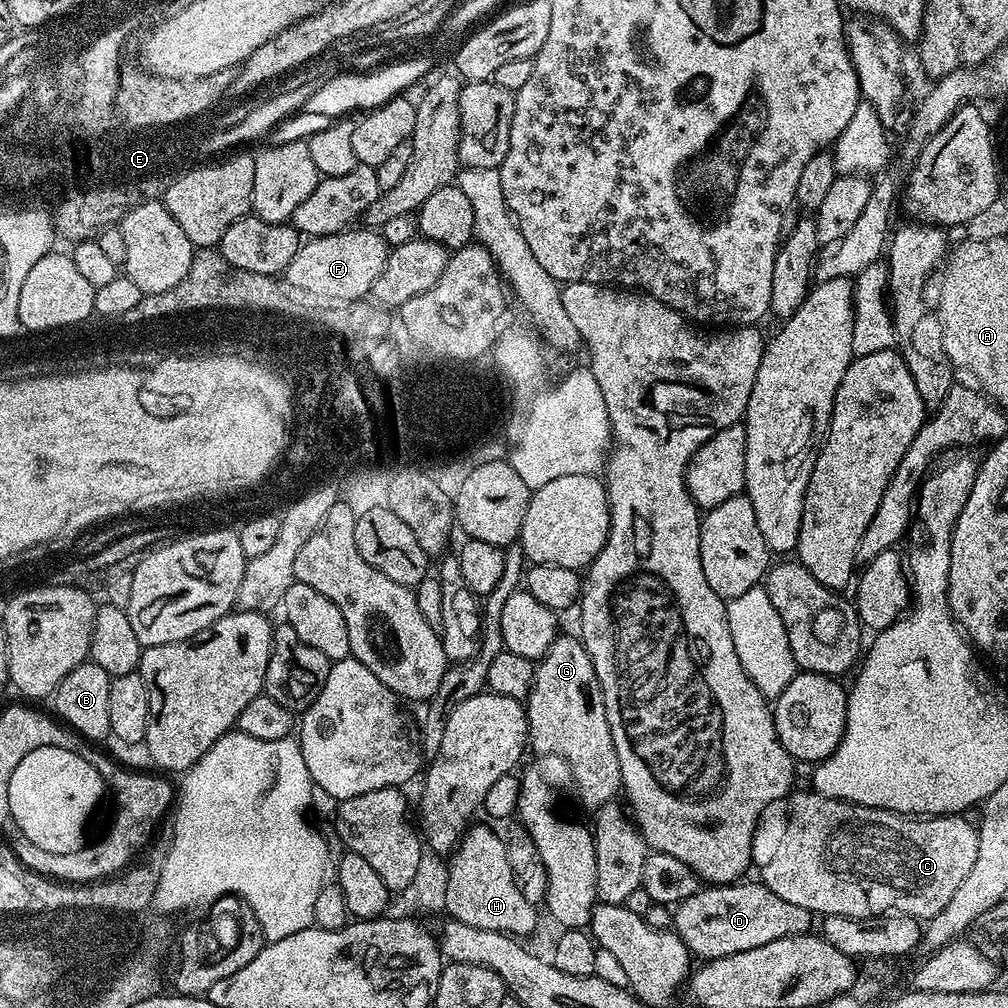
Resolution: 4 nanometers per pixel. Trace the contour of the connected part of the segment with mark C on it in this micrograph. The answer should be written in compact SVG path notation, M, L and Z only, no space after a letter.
M797 791L791 795L790 800L796 804L796 816L790 814L792 828L788 828L788 836L784 836L784 844L780 844L780 852L776 852L776 860L768 864L768 876L761 880L770 891L778 894L780 898L791 902L796 906L802 906L808 912L820 916L879 916L881 914L903 914L913 918L930 918L950 902L954 890L962 886L966 874L970 874L970 869L974 866L974 858L978 858L978 831L975 827L963 821L960 814L950 816L930 816L927 818L917 818L915 816L905 816L898 812L887 812L884 808L867 808L861 804L851 805L847 801L826 799L815 792Z

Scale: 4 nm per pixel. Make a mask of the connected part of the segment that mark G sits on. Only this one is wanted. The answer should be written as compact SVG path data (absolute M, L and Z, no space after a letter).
M557 635L556 641L548 647L548 653L540 657L536 664L536 681L532 684L532 692L526 701L526 711L528 714L528 744L540 756L561 756L568 763L568 768L572 771L572 784L576 787L576 796L591 810L599 810L604 804L613 803L621 791L620 767L618 766L618 750L614 750L614 738L610 738L610 722L606 718L606 706L604 705L604 695L598 682L598 674L594 670L594 662L590 662L590 654L585 650L583 643L575 635Z

